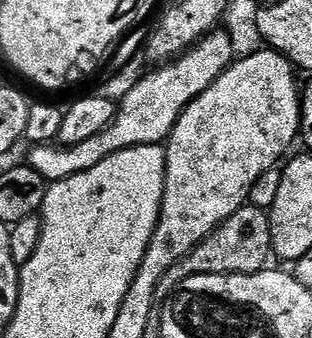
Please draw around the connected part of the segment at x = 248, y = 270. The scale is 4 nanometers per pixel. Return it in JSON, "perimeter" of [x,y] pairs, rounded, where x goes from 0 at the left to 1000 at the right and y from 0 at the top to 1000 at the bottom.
{"perimeter":[[[782,609],[692,675],[670,698],[635,722],[622,740],[606,749],[574,778],[561,778],[529,820],[519,822],[506,846],[506,864],[497,873],[500,891],[526,893],[538,888],[548,867],[587,837],[599,822],[657,808],[696,811],[760,811],[785,808],[804,814],[840,802],[872,760],[869,743],[869,654],[859,630],[840,615],[811,615]]]}

